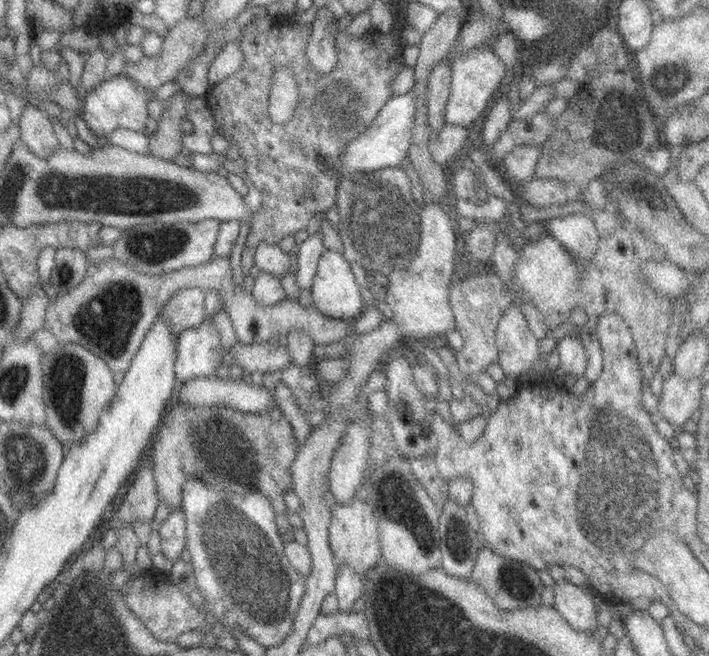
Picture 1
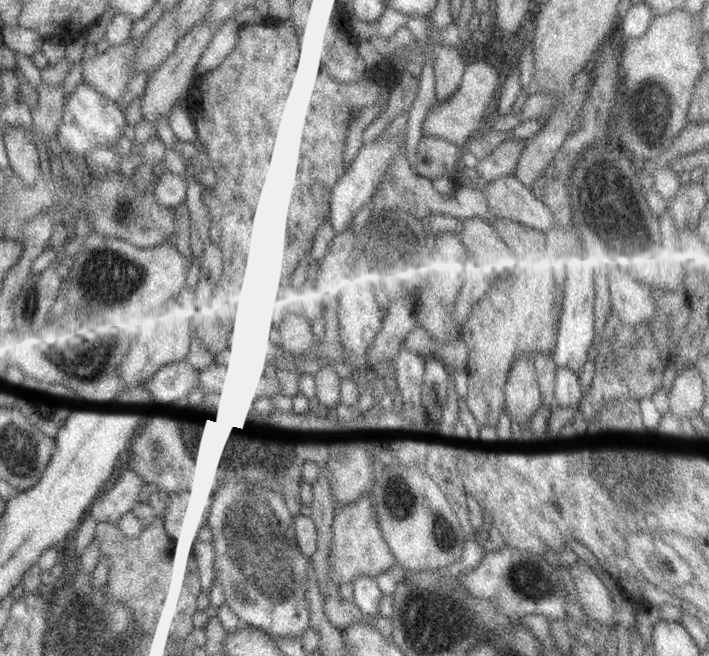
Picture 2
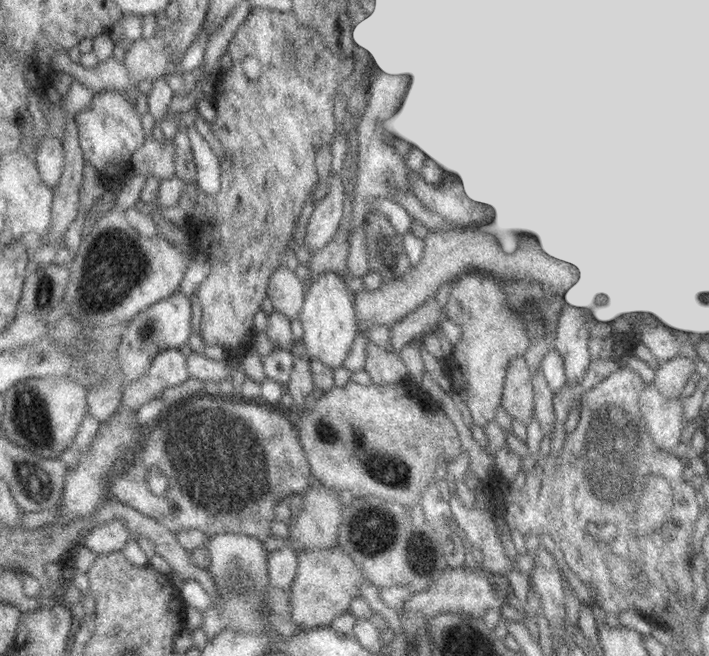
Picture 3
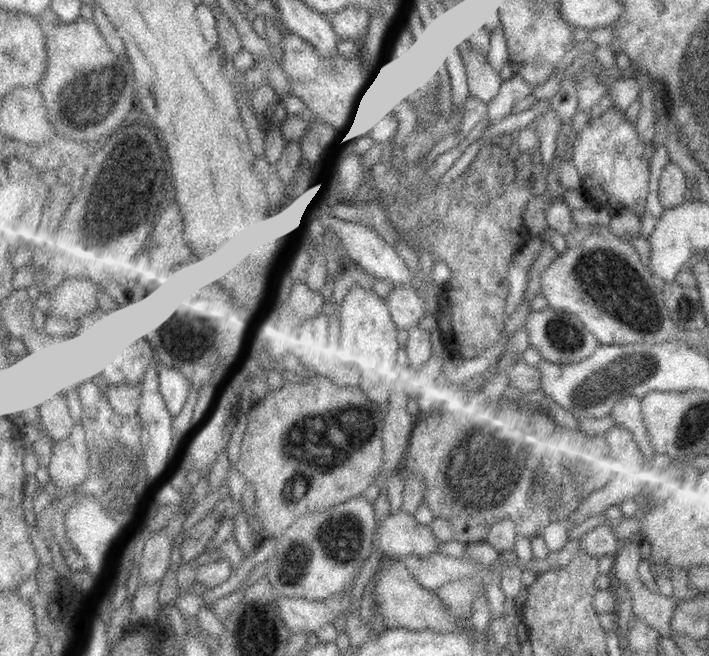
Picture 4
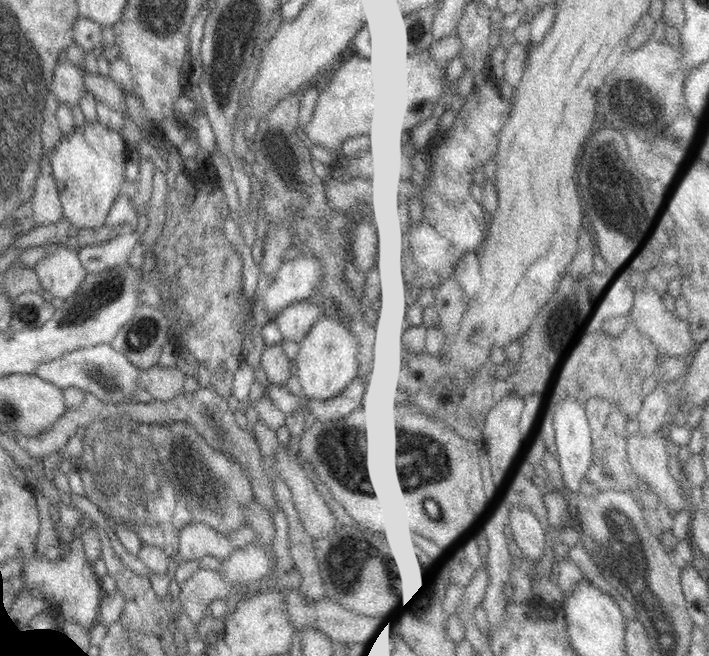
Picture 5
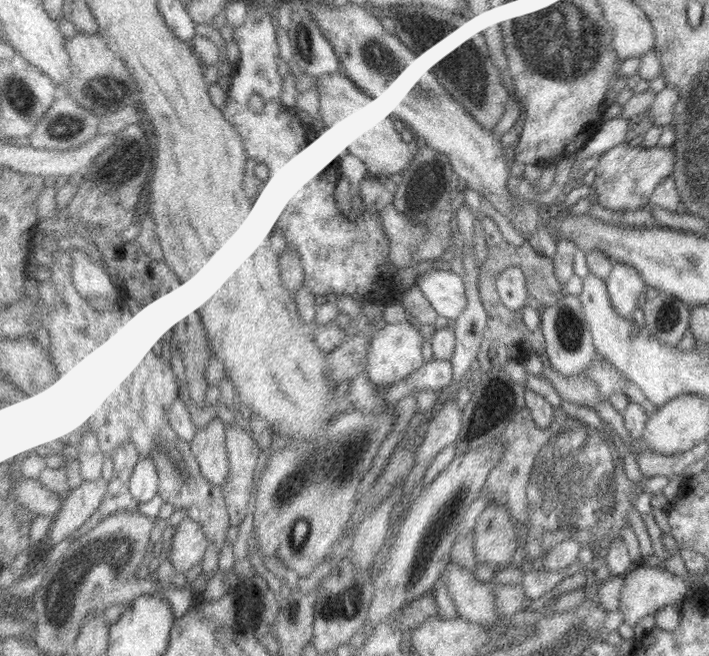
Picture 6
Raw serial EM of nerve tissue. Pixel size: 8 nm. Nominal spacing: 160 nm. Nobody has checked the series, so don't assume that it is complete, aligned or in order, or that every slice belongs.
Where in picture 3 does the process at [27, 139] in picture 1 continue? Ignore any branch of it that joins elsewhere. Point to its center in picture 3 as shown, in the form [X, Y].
[49, 162]

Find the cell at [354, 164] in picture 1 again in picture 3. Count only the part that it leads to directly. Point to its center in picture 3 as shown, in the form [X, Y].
[326, 215]

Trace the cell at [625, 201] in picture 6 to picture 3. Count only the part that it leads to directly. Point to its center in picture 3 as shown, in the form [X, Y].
[111, 131]

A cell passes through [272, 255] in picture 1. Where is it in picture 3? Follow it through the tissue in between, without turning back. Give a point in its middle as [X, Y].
[286, 294]

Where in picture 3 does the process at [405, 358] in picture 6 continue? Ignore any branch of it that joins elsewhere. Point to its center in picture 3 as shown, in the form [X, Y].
[327, 322]

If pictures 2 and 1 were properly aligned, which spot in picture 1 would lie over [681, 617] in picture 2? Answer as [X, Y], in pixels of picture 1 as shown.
[650, 617]

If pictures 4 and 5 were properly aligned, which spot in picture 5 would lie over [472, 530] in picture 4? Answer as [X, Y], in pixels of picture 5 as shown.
[212, 541]

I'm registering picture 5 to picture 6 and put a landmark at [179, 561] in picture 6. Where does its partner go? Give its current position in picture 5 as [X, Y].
[539, 533]

